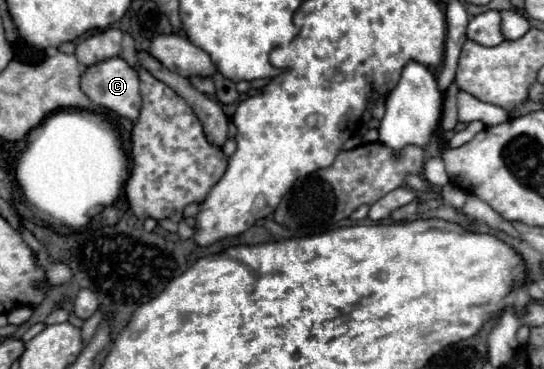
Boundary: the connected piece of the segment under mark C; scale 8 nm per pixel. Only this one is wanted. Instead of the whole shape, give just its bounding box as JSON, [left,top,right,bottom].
[81,58,141,120]

